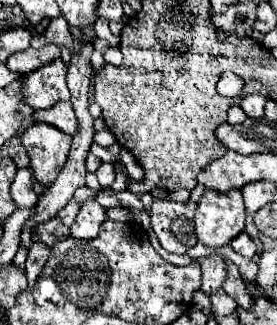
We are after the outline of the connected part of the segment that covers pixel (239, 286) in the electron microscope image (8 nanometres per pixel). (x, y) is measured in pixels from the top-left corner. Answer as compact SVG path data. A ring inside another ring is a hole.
M225 260L225 264L227 264L227 278L225 278L225 282L223 282L223 290L225 290L239 306L251 308L251 306L253 306L253 298L249 296L247 286L245 286L243 278L239 276L235 264L233 264L231 260Z

